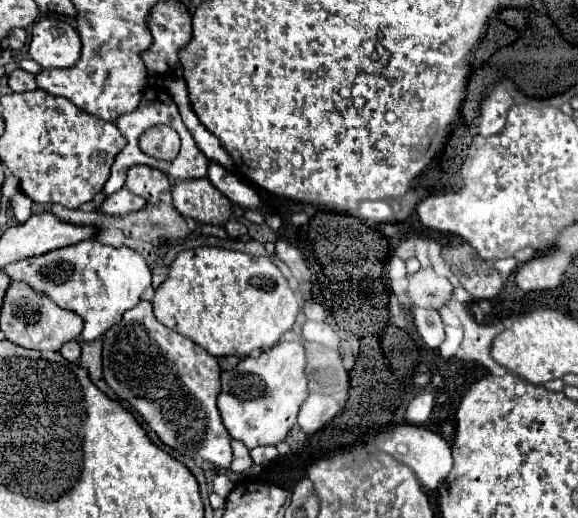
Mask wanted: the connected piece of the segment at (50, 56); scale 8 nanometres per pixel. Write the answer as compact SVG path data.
M43 18L31 28L29 54L41 68L69 68L81 56L81 38L65 20Z

